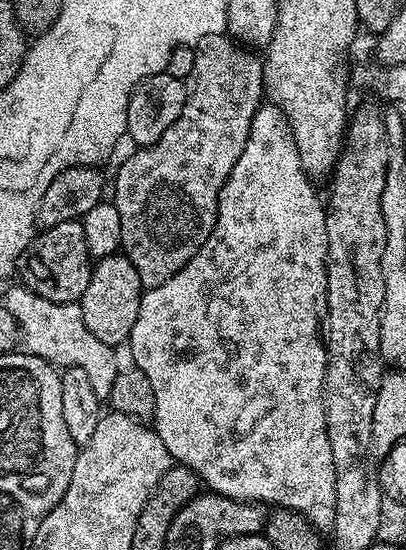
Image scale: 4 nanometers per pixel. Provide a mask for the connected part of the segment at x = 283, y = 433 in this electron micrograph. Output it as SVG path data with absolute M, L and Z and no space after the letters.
M273 105L259 107L257 113L252 117L252 129L250 130L248 141L244 145L244 153L240 153L240 157L236 161L236 165L232 169L228 181L222 187L222 192L218 198L218 220L214 226L214 234L210 236L208 246L201 253L195 255L192 261L188 261L188 265L184 265L184 269L180 269L180 273L172 273L172 277L168 277L168 281L143 290L142 300L140 301L140 313L136 313L136 325L132 325L128 348L130 347L130 355L134 358L131 359L133 366L139 367L144 373L144 377L148 377L148 381L152 381L152 393L156 397L152 426L157 431L160 441L164 441L164 447L168 449L170 458L175 464L196 472L201 482L205 486L206 483L210 486L207 488L213 494L223 495L226 499L237 499L243 503L261 503L263 505L273 505L274 507L286 507L289 511L295 511L296 514L302 516L311 527L315 529L321 529L321 527L330 529L334 526L334 510L336 509L336 465L334 464L332 445L328 445L328 433L326 432L326 400L324 398L324 388L326 385L326 344L320 338L324 331L324 308L326 306L326 258L328 257L328 233L326 232L327 208L324 206L323 200L322 203L318 200L318 195L314 192L310 179L311 176L302 167L300 153L296 149L294 139L290 136L290 127L286 124L285 113L282 112L280 107Z

